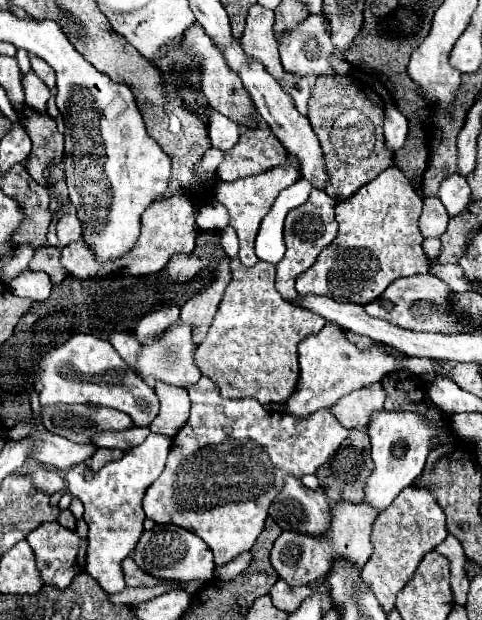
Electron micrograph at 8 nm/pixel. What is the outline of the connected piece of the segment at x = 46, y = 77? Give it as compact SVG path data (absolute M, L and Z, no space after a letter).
M31 56L31 68L33 68L33 72L53 90L55 88L55 72L53 72L53 68L45 62L45 60L41 60L41 58L37 58L37 56Z

